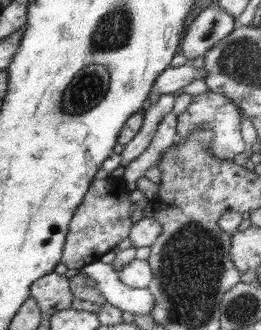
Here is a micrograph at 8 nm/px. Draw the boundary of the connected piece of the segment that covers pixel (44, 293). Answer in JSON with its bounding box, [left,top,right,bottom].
[31,272,74,314]

